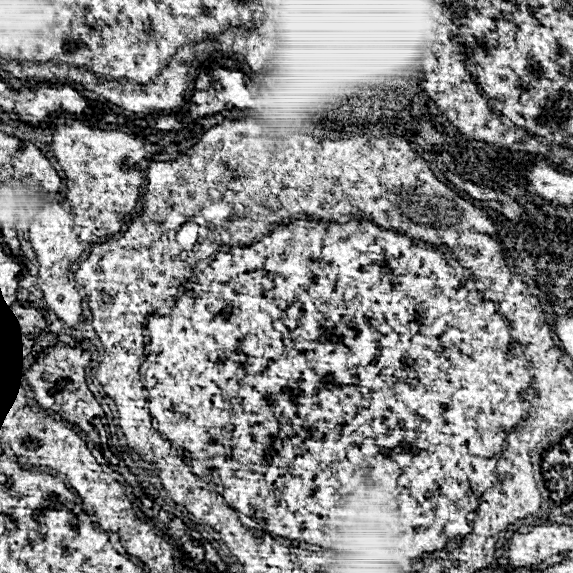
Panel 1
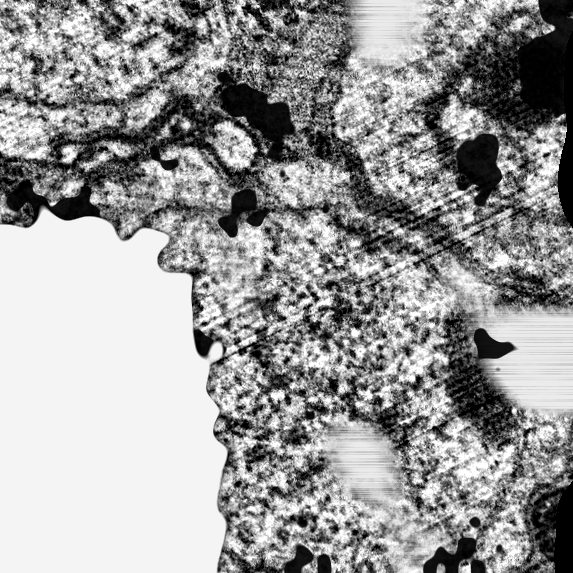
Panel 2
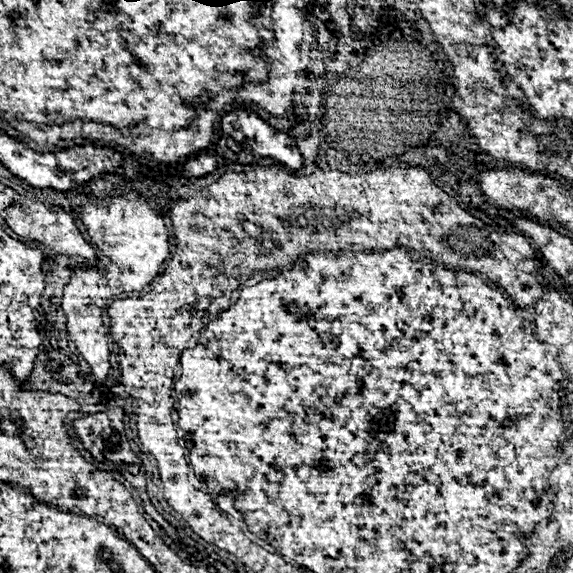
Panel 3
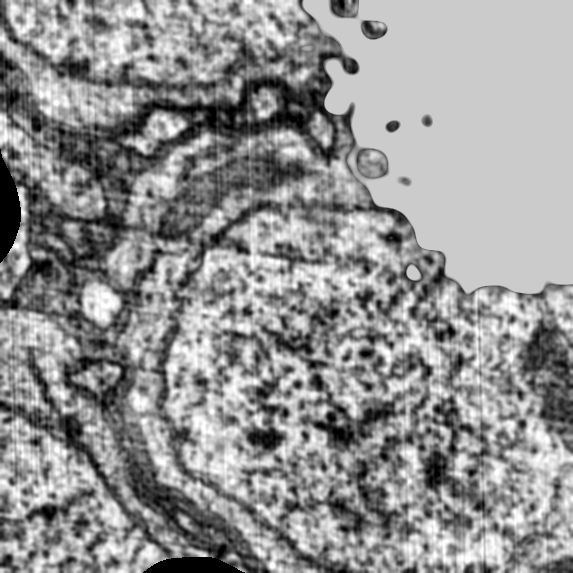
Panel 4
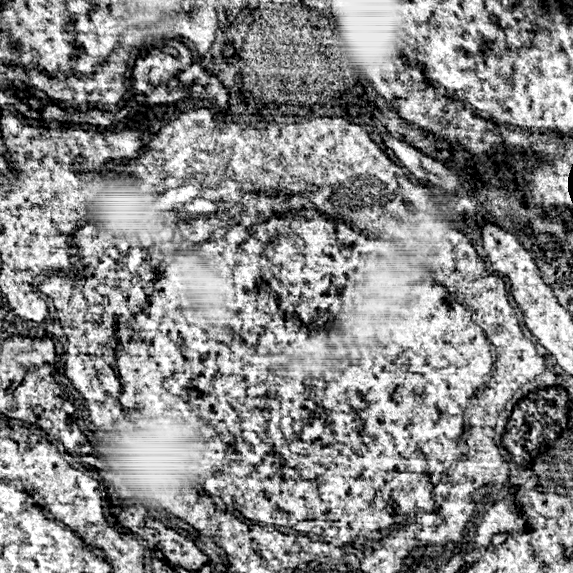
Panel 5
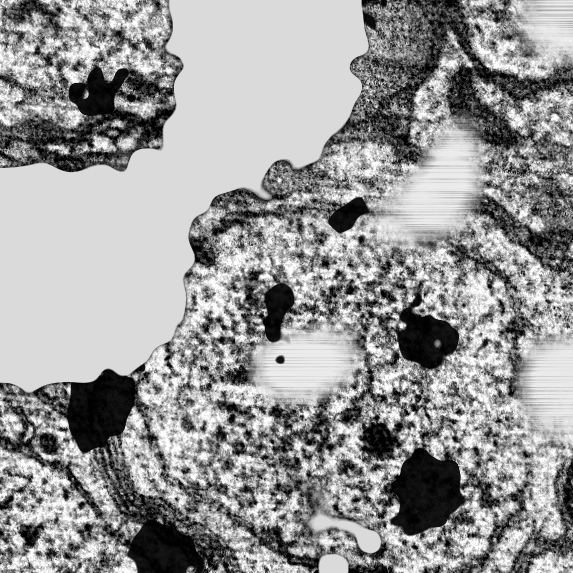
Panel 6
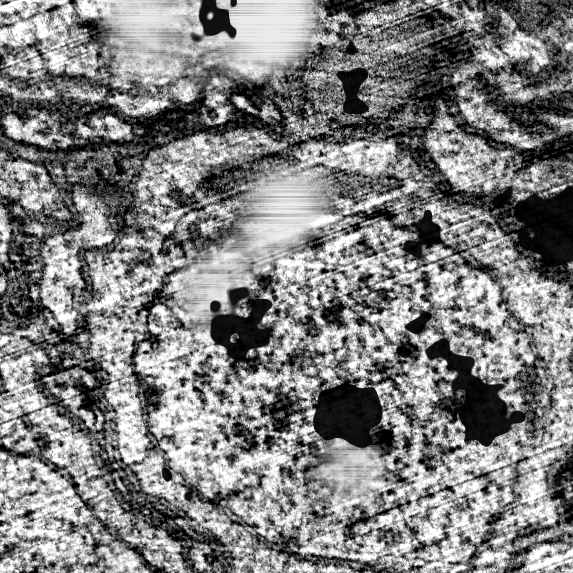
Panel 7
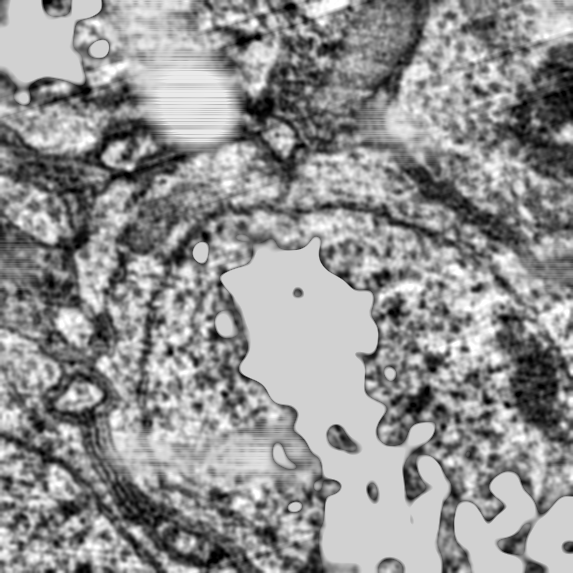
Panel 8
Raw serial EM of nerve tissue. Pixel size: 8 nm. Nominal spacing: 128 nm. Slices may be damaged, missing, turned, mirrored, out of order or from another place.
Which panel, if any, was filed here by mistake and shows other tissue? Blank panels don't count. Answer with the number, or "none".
none

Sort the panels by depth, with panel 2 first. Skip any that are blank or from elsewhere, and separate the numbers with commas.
2, 8, 4, 6, 7, 3, 1, 5

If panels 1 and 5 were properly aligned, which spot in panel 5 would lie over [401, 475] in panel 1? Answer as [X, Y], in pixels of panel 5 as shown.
[372, 459]

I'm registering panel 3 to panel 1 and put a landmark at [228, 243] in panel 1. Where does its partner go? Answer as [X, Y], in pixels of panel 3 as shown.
[257, 284]

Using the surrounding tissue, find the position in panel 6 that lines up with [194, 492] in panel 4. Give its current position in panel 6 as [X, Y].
[177, 502]

